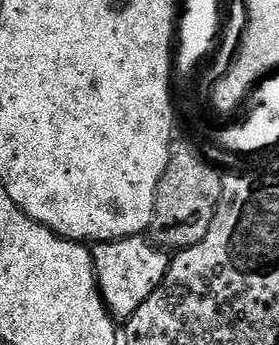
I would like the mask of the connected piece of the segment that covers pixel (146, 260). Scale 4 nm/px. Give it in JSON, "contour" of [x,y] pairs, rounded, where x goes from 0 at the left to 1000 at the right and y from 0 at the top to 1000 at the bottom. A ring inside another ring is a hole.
{"contour":[[[470,681],[459,693],[412,693],[391,704],[351,704],[326,719],[330,762],[344,774],[344,826],[358,835],[358,855],[373,881],[387,887],[387,907],[419,930],[455,930],[495,907],[495,896],[581,826],[602,788],[609,739],[599,725],[577,722],[545,701],[541,690],[516,681]]]}

